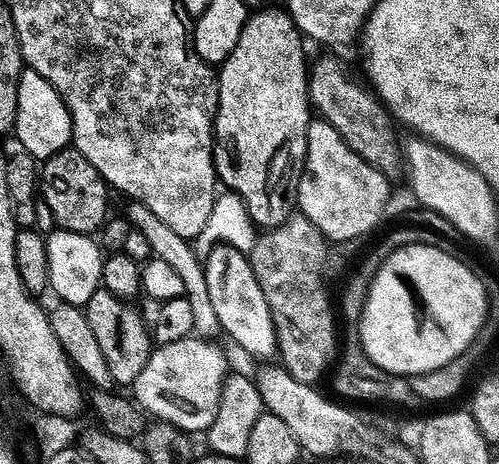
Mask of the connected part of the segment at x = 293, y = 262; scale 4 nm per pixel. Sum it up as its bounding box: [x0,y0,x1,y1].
[248,212,340,387]

